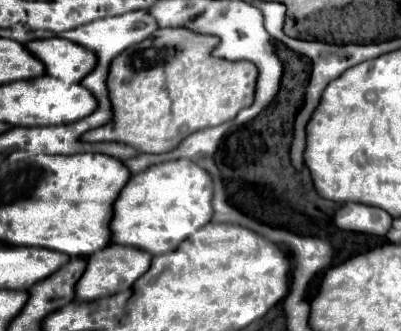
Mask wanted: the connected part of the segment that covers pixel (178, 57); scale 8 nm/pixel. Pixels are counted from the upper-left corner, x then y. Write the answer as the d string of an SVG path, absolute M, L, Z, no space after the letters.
M159 28L141 44L135 44L123 54L119 54L111 62L111 70L107 78L107 88L109 88L109 98L113 104L115 118L105 126L89 130L83 136L83 140L87 142L113 140L113 142L129 144L147 154L161 154L175 150L183 142L183 138L191 136L201 128L219 126L223 122L233 120L241 108L253 104L259 72L253 62L247 60L231 62L225 58L211 56L217 44L219 38L211 34L193 32L189 28Z

